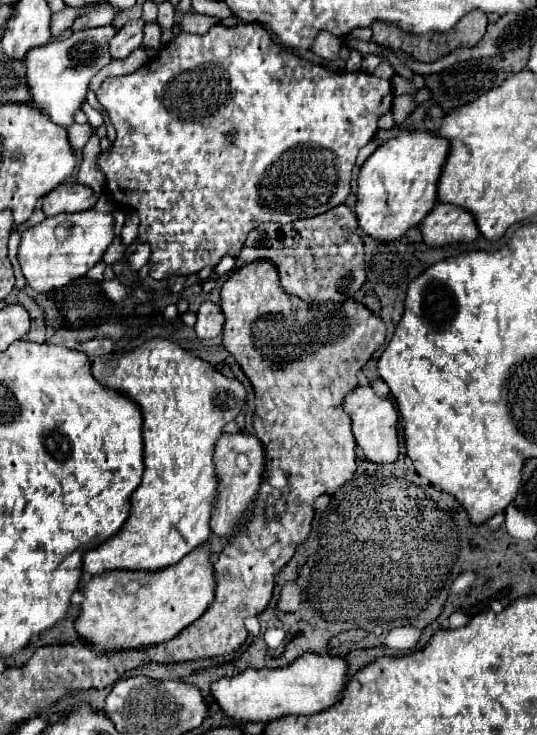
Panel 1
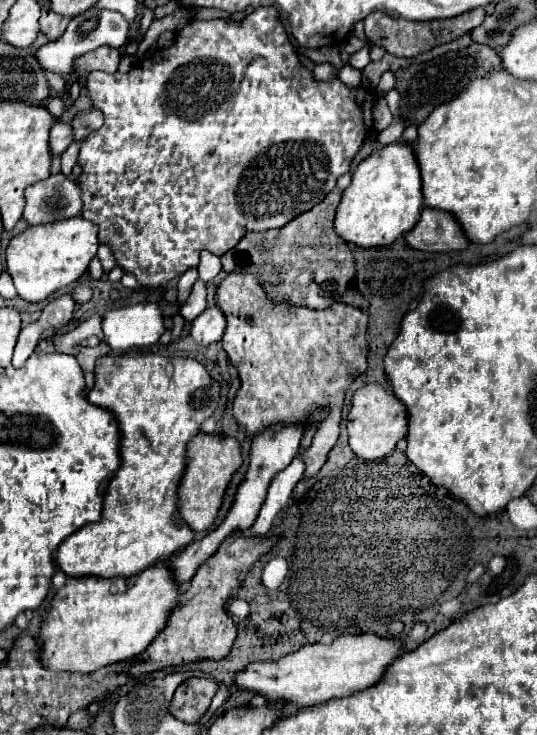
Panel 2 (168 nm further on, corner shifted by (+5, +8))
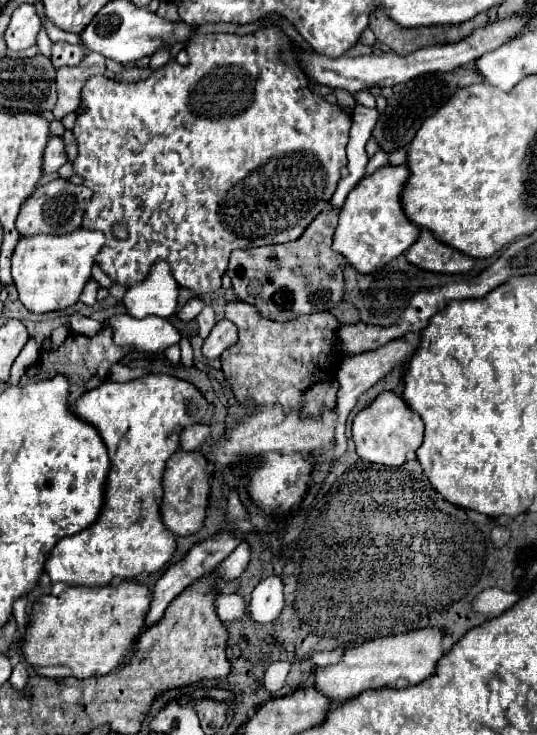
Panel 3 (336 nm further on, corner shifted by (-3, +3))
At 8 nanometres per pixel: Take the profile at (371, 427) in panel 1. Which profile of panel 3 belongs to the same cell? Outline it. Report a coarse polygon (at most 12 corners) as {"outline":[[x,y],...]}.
{"outline":[[394,392],[356,414],[362,460],[402,466],[424,424]]}

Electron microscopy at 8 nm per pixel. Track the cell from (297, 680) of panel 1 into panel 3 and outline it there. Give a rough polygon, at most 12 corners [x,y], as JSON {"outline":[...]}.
{"outline":[[442,628],[384,636],[314,670],[340,702],[414,686],[446,654]]}

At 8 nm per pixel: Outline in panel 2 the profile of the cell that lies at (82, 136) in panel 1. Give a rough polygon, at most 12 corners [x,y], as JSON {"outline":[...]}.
{"outline":[[56,121],[50,131],[52,155],[64,153],[74,141],[70,123]]}

